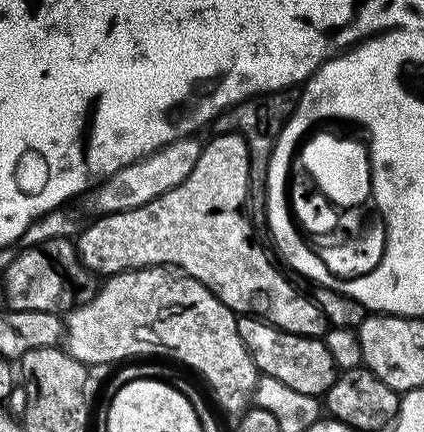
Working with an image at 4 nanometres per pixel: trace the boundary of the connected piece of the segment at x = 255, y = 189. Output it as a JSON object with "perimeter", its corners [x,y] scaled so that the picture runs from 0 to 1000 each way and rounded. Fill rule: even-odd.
{"perimeter":[[[679,213],[627,215],[613,225],[590,225],[583,234],[566,234],[561,243],[547,243],[528,252],[507,273],[512,308],[559,308],[583,331],[587,343],[587,470],[583,491],[587,514],[599,542],[616,544],[627,537],[630,514],[625,507],[625,451],[634,444],[630,414],[634,412],[634,380],[644,366],[644,352],[653,338],[653,324],[663,308],[675,306],[684,287],[696,250],[693,227],[682,227]]]}

